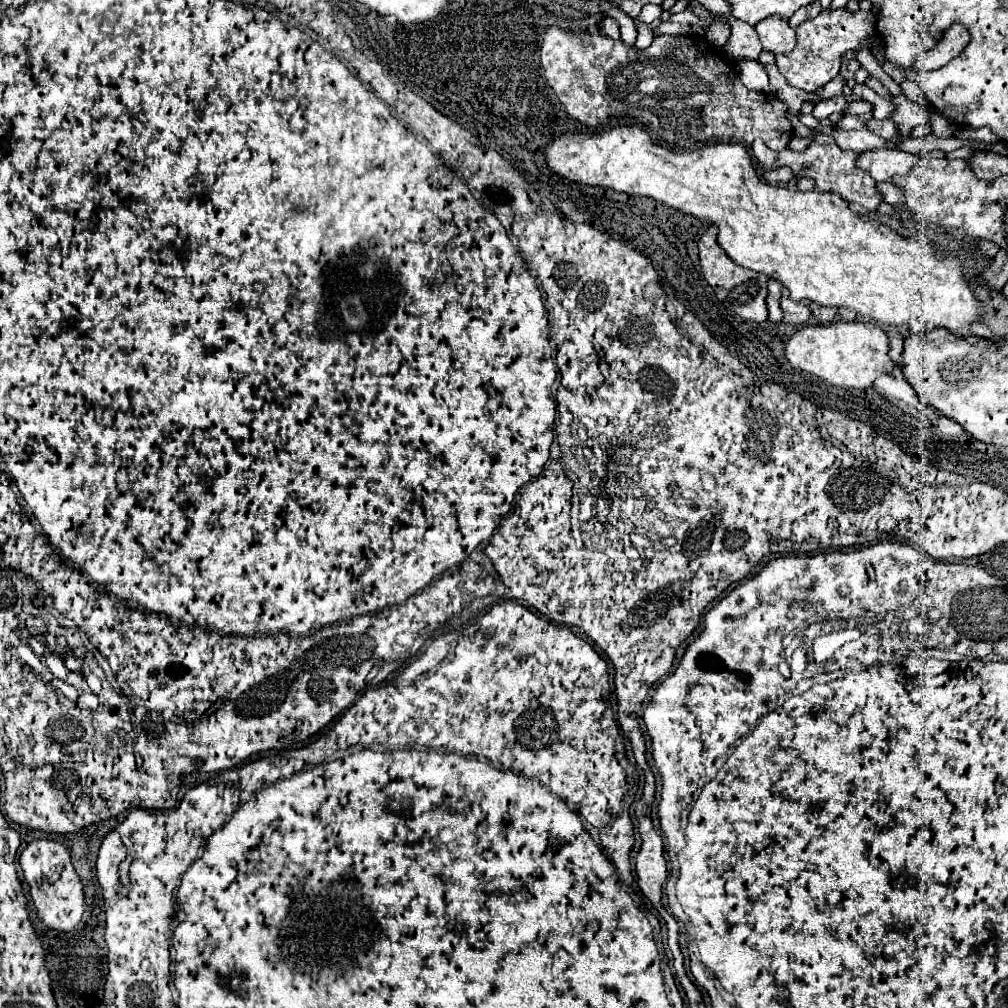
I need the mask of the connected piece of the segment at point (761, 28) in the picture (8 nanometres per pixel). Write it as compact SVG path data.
M768 17L756 25L756 31L766 51L784 53L792 51L796 45L796 31L788 25L786 19Z

